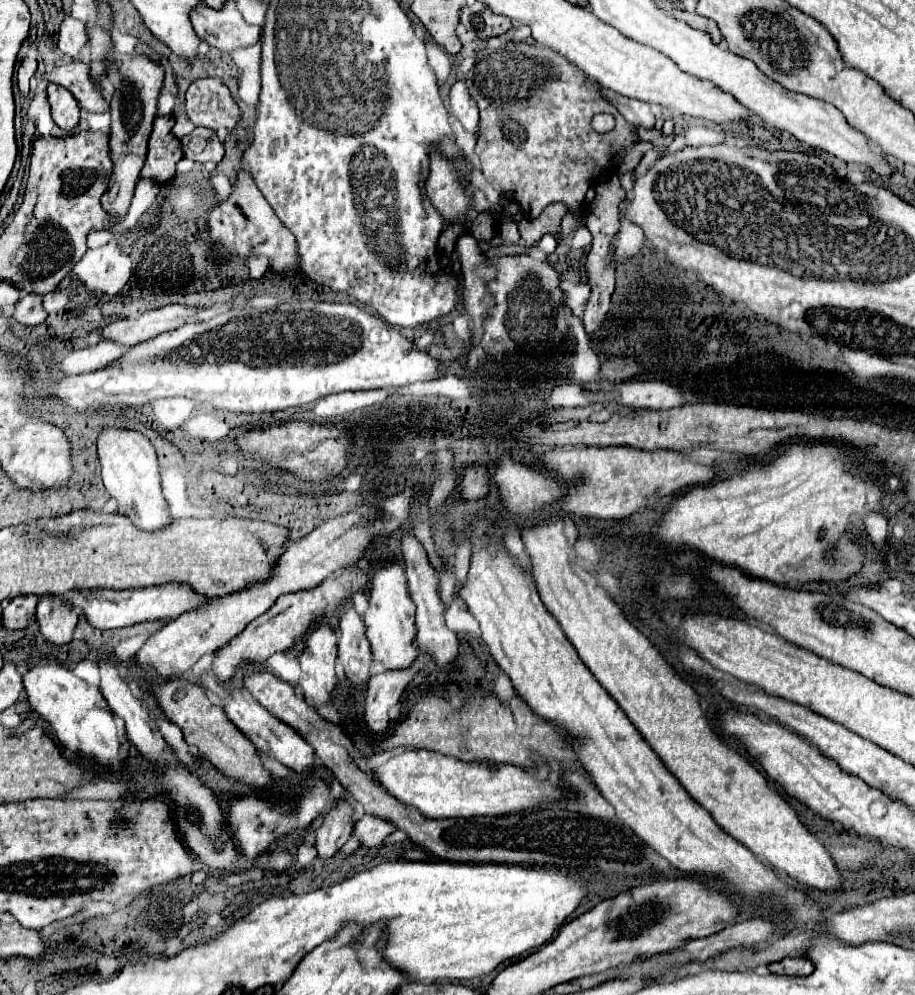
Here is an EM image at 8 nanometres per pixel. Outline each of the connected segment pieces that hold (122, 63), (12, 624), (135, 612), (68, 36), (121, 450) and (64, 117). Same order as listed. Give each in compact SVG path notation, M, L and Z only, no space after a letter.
M115 48L107 58L105 80L111 84L111 160L113 160L113 178L109 182L109 190L103 196L103 208L119 218L125 216L135 184L139 180L139 172L143 168L147 156L147 138L153 126L153 118L157 114L157 96L163 86L163 68L155 64L145 54L119 54Z
M25 594L13 598L9 606L3 610L3 624L13 630L27 628L29 624L35 622L35 606L37 606L37 596Z
M165 584L165 586L149 586L149 588L137 588L137 590L91 590L85 598L85 592L73 590L67 600L79 608L87 620L99 628L99 630L111 630L111 628L123 628L133 626L143 620L157 620L157 618L177 618L179 614L199 606L203 598L199 600L197 594L185 586L185 584Z
M67 14L59 28L59 40L57 40L59 50L65 52L67 56L75 56L85 42L87 42L85 24L75 20L71 14Z
M107 426L99 432L97 452L103 468L103 484L107 492L119 502L119 512L127 514L141 530L159 530L167 526L171 518L165 512L157 456L151 442L141 432Z
M49 84L47 94L49 94L51 114L53 114L55 124L65 132L73 130L77 126L77 122L79 122L77 100L63 86L57 86L57 84Z

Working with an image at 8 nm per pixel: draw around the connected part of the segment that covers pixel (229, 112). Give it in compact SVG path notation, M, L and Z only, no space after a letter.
M201 78L189 86L187 116L195 126L227 132L235 128L239 114L235 100L219 78Z

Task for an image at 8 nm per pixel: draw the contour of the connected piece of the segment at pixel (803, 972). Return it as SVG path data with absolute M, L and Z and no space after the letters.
M783 958L781 962L769 964L773 974L787 974L787 976L809 976L813 972L813 964L807 958Z

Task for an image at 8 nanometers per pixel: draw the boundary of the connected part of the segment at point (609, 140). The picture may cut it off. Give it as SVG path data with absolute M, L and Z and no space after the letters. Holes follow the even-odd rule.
M507 44L473 64L467 74L467 88L481 114L481 134L477 136L475 154L479 156L483 176L495 190L513 196L527 218L537 218L549 204L563 202L569 214L565 214L561 220L557 242L565 248L571 248L573 234L585 226L581 218L581 204L585 200L585 192L597 178L597 170L599 176L605 174L609 170L609 158L621 148L637 142L637 134L633 134L629 122L625 122L615 106L603 100L597 86L577 66L549 48ZM599 112L607 112L617 120L615 128L607 134L597 134L591 128L591 118Z

